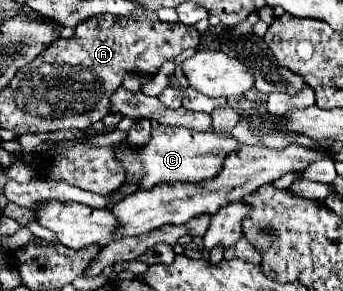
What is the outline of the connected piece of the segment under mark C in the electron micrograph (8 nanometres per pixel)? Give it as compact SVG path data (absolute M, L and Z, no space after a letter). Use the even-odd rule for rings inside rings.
M158 125L152 129L150 143L142 147L132 147L128 141L118 143L114 151L122 169L126 169L126 183L136 185L138 189L152 189L158 183L176 183L176 181L202 181L214 177L228 153L238 149L238 141L218 133L202 133L186 127L164 127Z

